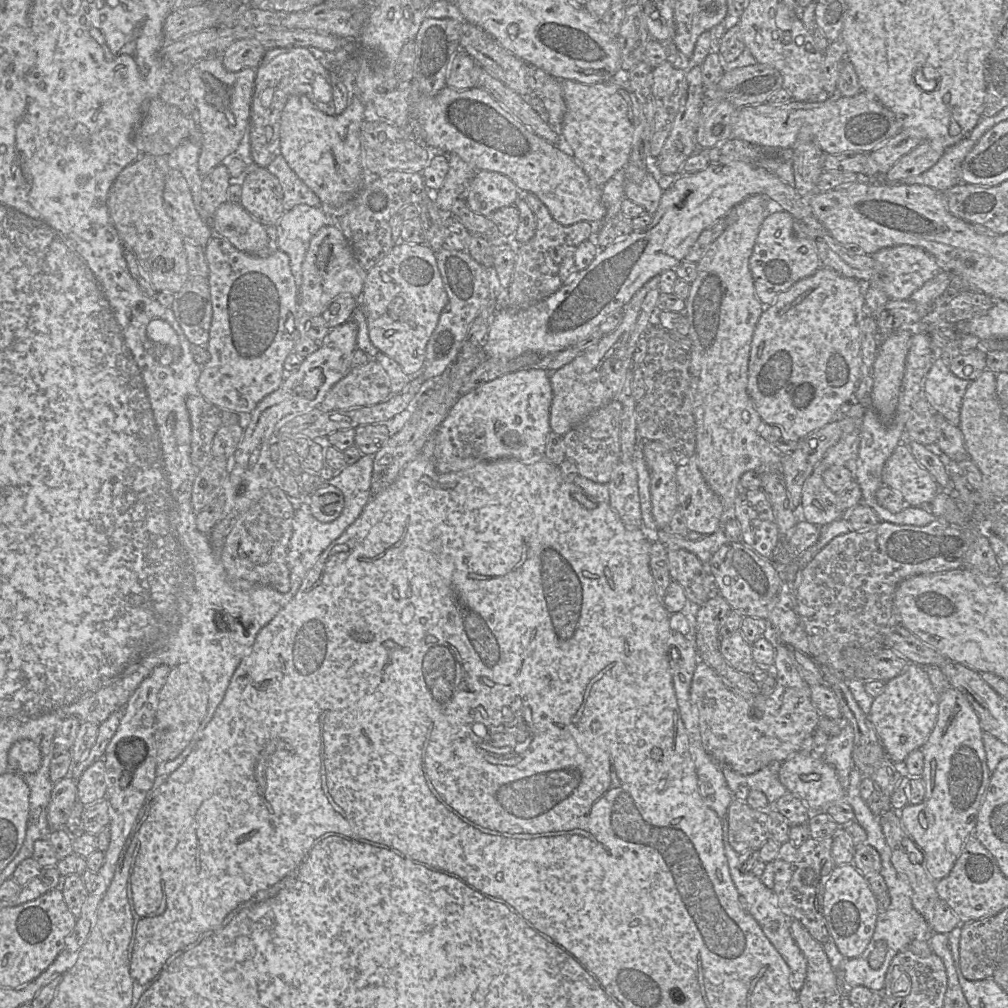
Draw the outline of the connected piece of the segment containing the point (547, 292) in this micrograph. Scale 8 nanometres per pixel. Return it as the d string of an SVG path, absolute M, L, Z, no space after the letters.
M525 193L524 198L535 214L536 230L528 242L517 246L513 275L507 289L509 307L502 309L523 309L555 293L563 284L559 277L559 265L562 260L574 255L580 243L594 238L593 224L590 222L580 221L564 226L553 219L548 208L536 195Z

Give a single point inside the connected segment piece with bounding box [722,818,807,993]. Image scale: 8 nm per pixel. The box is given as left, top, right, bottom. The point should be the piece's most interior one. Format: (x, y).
(761, 902)

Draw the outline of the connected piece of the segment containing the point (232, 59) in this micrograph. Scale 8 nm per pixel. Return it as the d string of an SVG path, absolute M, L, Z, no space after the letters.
M238 39L232 42L220 55L224 67L237 72L244 68L256 68L263 58L266 48L253 39Z

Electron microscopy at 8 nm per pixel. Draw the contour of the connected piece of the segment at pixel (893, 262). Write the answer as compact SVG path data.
M915 246L887 247L878 250L872 256L879 263L879 272L869 285L882 290L890 299L909 300L910 296L928 280L943 272L932 255Z

